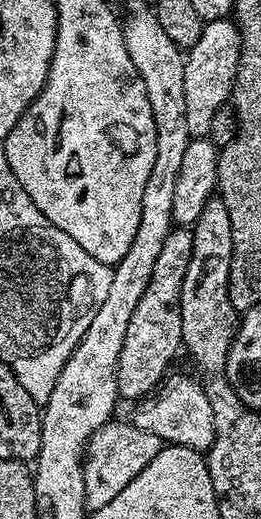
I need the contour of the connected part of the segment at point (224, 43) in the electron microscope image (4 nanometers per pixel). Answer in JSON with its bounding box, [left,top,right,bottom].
[184,17,241,136]

